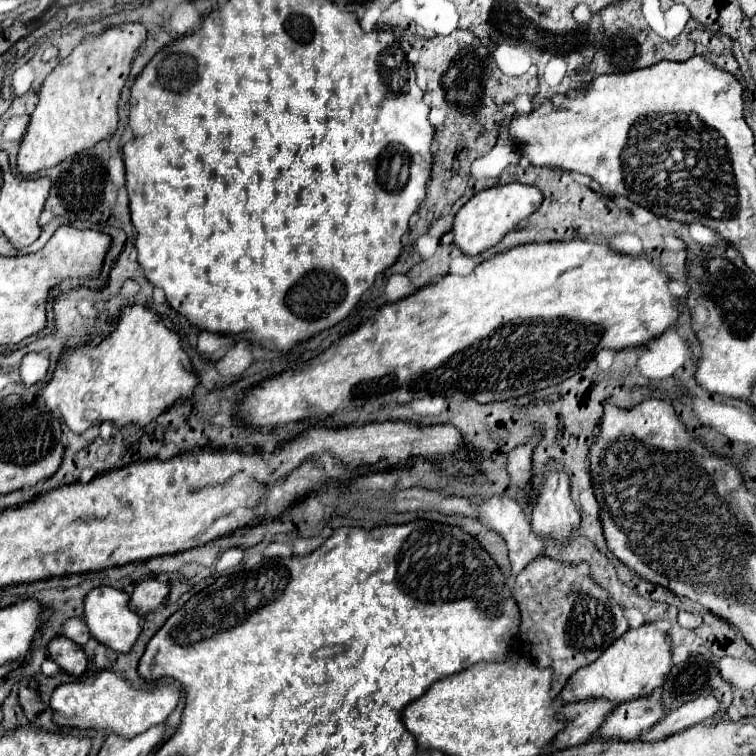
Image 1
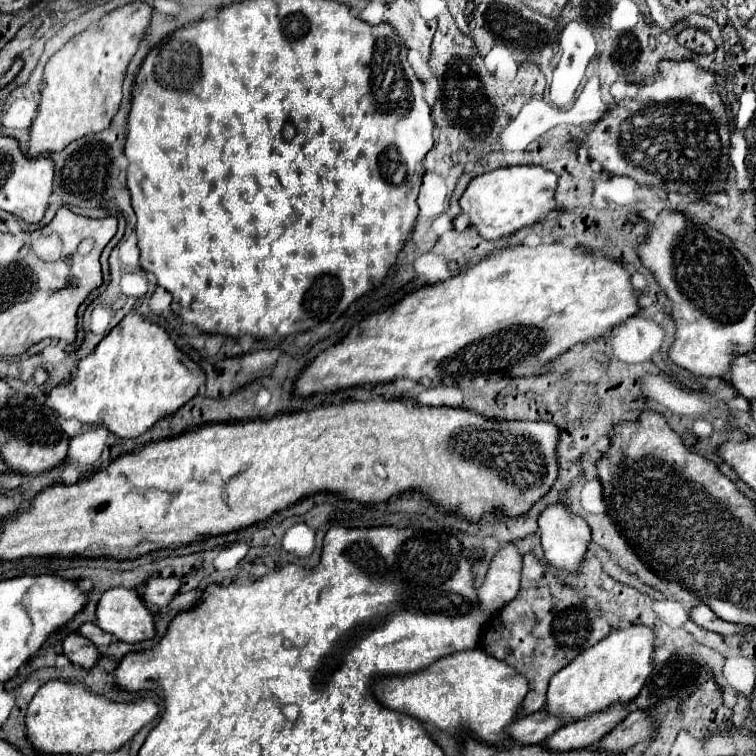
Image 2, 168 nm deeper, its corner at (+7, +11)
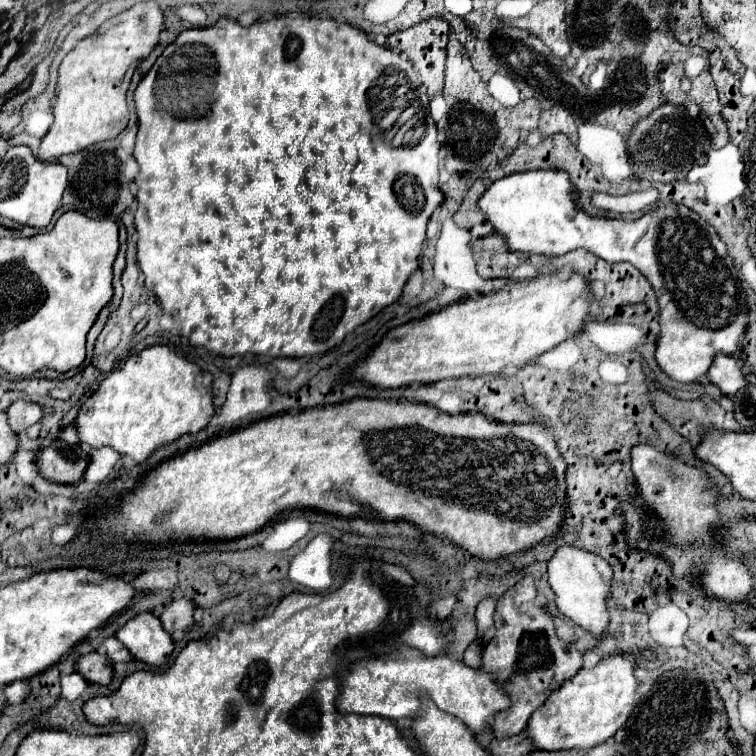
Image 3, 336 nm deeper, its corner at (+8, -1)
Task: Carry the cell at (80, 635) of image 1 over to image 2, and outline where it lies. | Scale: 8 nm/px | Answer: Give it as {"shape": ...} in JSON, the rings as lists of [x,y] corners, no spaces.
{"shape":[[[85,622],[85,624],[81,624],[79,626],[79,634],[81,636],[85,636],[85,638],[89,638],[95,646],[107,646],[107,644],[111,644],[115,638],[111,636],[111,634],[107,634],[107,632],[103,632],[95,622]]]}

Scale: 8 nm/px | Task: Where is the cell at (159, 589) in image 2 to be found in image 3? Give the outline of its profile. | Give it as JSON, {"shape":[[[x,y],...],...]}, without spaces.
{"shape":[[[178,598],[178,600],[172,600],[164,612],[160,614],[160,620],[162,620],[162,626],[166,632],[176,632],[176,630],[182,630],[182,632],[188,632],[192,626],[194,626],[194,610],[196,610],[196,604],[188,598]]]}

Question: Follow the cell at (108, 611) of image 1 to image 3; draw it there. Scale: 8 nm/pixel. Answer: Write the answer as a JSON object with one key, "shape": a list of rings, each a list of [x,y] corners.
{"shape":[[[142,612],[116,632],[116,638],[132,652],[136,660],[148,666],[162,666],[174,652],[172,636],[152,612]]]}

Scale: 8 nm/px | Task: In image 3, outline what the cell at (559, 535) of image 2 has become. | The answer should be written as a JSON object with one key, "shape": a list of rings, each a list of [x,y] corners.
{"shape":[[[558,548],[556,556],[548,562],[548,582],[556,594],[556,606],[558,612],[570,618],[574,624],[578,624],[582,630],[590,632],[594,638],[604,640],[608,636],[608,598],[612,594],[612,568],[610,564],[592,554],[592,552],[580,552],[578,548]]]}

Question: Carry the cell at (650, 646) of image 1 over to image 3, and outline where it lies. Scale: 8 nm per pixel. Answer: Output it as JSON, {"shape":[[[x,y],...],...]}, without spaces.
{"shape":[[[614,654],[590,670],[578,670],[578,674],[572,680],[564,680],[528,720],[528,740],[536,750],[554,752],[570,748],[590,750],[608,742],[624,726],[636,706],[638,680],[634,678],[634,668],[636,660],[632,654]]]}

